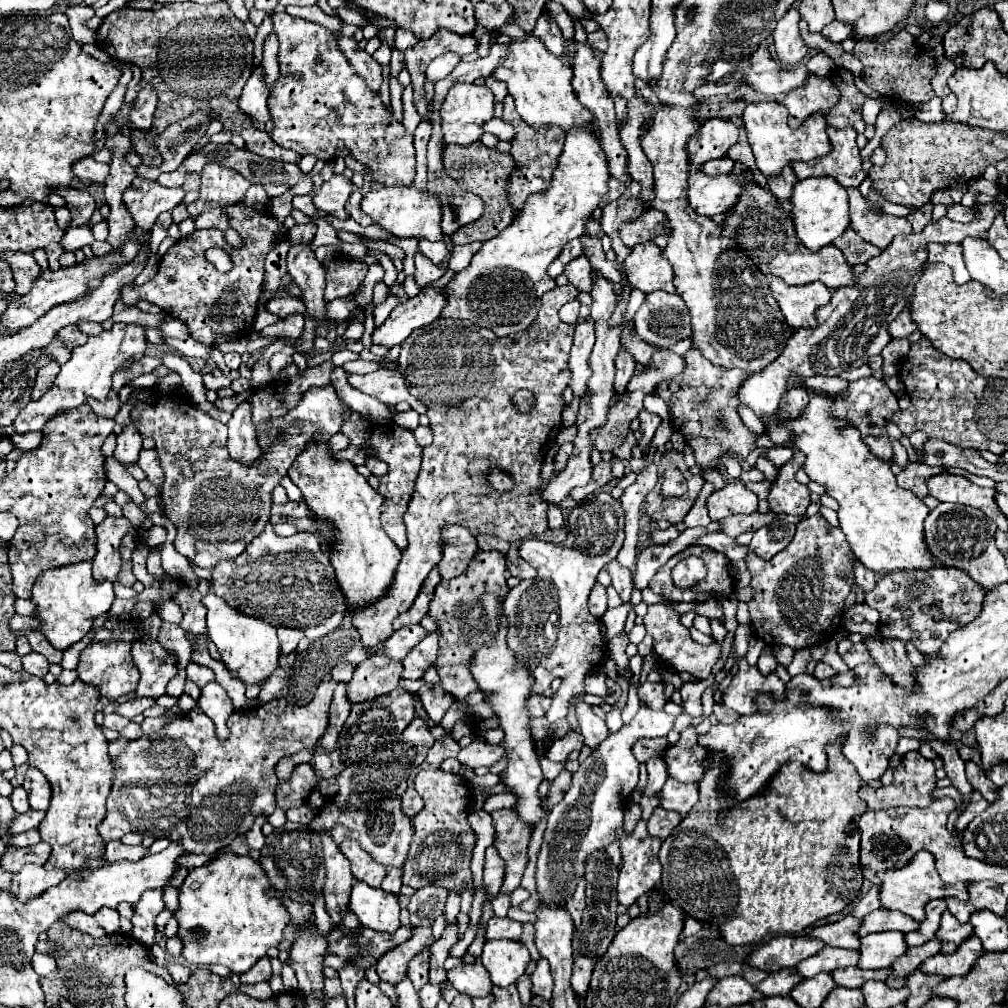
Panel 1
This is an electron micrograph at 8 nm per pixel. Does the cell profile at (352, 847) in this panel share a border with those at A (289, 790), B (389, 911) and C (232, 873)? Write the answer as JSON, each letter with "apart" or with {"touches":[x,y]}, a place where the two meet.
{"A":"apart","B":{"touches":[367,884]},"C":"apart"}

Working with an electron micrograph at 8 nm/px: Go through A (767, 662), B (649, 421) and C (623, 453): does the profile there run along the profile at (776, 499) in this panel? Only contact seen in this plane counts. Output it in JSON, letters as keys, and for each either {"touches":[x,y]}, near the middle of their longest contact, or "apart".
{"A":"apart","B":"apart","C":"apart"}

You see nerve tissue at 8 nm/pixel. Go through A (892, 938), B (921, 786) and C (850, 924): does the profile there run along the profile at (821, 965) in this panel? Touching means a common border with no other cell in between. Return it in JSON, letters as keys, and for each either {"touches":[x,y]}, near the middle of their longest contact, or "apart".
{"A":{"touches":[858,957]},"B":"apart","C":{"touches":[841,947]}}

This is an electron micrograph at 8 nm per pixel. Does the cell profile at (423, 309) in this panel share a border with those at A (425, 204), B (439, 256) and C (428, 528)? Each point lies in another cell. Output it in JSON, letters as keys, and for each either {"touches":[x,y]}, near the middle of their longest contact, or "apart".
{"A":"apart","B":"apart","C":{"touches":[417,328]}}

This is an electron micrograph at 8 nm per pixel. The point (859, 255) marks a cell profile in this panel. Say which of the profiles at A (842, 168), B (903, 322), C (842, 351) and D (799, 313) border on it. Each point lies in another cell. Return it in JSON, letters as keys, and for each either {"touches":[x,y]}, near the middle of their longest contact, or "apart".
{"A":"apart","B":"apart","C":{"touches":[874,257]},"D":"apart"}

